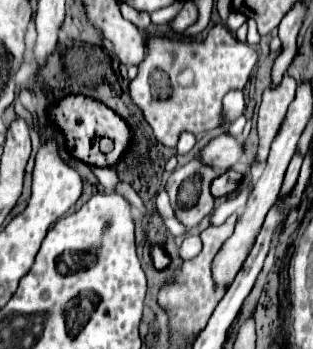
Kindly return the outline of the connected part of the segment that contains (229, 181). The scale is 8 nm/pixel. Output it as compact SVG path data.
M230 169L230 171L222 173L218 179L212 181L212 185L210 185L210 193L212 193L214 197L228 195L228 193L232 193L232 191L238 187L238 183L240 183L240 173L236 173L236 171Z

